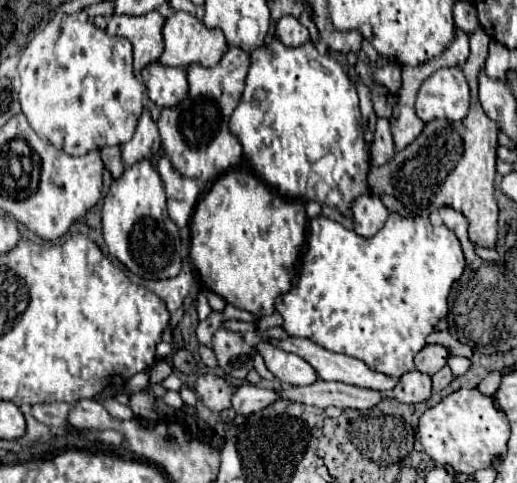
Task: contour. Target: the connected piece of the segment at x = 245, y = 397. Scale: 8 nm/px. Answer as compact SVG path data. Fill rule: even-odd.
M243 383L237 387L237 393L233 395L233 409L239 415L251 415L251 413L257 413L257 411L273 405L275 401L283 401L279 391Z

